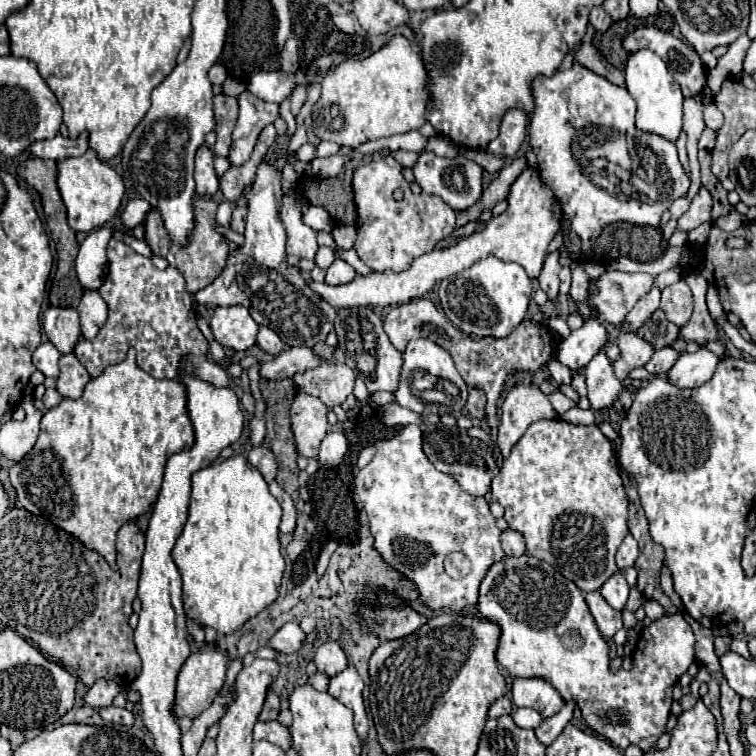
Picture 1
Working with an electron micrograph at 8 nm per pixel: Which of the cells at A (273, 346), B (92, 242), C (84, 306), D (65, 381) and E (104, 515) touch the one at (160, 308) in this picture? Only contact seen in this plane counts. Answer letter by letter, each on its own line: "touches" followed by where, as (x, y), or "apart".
A: apart
B: touches (107, 262)
C: touches (104, 322)
D: touches (82, 364)
E: touches (138, 367)

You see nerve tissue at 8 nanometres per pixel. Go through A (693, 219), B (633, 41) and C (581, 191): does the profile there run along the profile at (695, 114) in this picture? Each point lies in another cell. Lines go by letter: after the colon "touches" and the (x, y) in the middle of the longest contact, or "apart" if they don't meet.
A: touches (696, 192)
B: touches (693, 97)
C: touches (689, 185)

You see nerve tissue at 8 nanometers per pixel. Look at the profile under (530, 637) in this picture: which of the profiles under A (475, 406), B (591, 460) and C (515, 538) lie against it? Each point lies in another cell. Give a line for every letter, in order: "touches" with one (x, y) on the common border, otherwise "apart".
A: apart
B: touches (557, 570)
C: touches (517, 556)

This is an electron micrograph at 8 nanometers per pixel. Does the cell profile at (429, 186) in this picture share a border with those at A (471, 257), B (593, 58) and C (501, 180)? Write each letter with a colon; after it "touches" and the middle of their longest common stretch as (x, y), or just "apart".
A: apart
B: apart
C: touches (473, 205)

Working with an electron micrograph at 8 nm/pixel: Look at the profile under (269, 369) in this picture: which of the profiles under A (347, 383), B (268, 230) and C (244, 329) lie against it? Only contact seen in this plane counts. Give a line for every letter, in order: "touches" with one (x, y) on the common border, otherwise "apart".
A: touches (306, 368)
B: touches (300, 346)
C: apart

